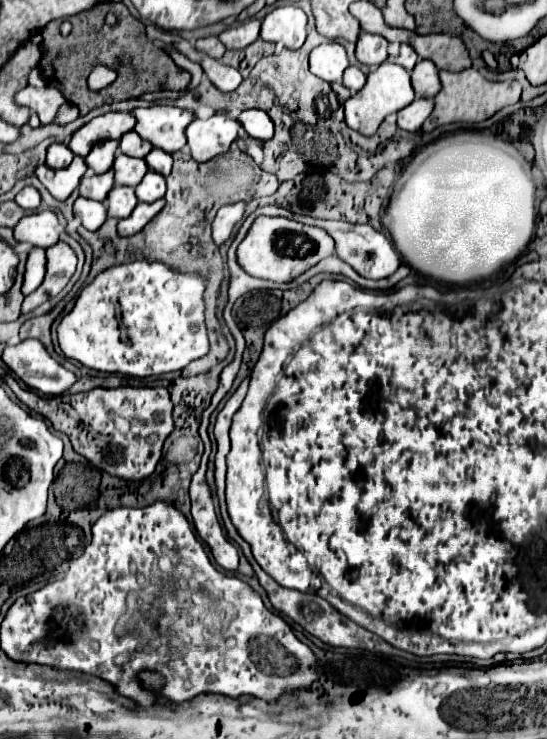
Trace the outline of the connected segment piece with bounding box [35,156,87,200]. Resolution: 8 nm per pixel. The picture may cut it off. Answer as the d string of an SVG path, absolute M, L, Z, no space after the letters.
M75 156L69 168L61 168L61 170L53 170L45 164L37 166L35 174L41 180L41 184L51 192L53 198L57 200L67 200L69 194L79 186L79 180L83 178L83 174L87 172L87 164L83 158Z

